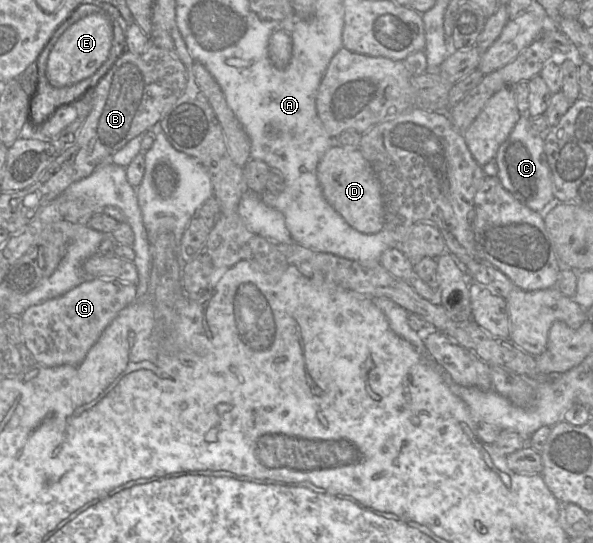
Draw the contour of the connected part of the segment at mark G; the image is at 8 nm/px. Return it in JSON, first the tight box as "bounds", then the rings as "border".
{"bounds":[20,279,136,367],"border":[[[86,279],[57,298],[29,307],[20,317],[22,343],[46,367],[78,363],[117,315],[136,297],[135,284],[116,279]]]}

